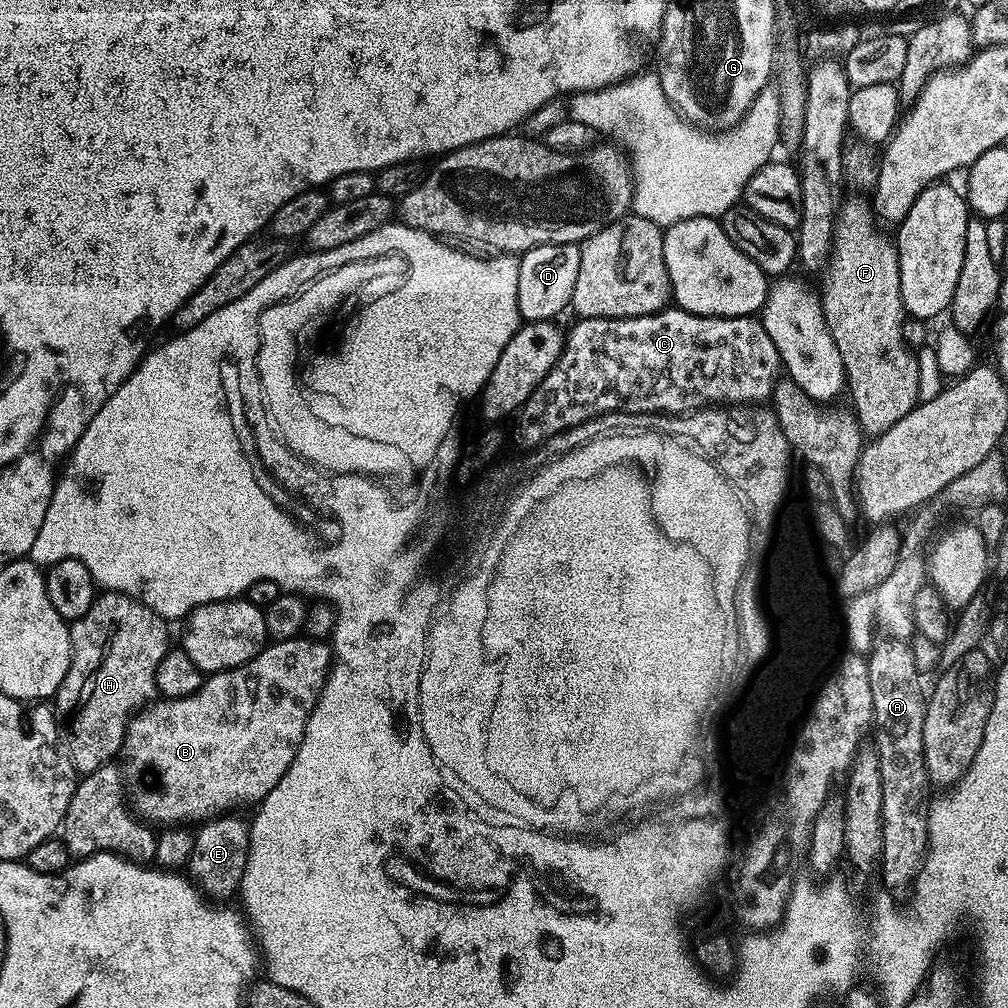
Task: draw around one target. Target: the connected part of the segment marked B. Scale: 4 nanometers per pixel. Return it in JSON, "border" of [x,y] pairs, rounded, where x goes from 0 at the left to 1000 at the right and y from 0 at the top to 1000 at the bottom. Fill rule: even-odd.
{"border":[[[293,633],[275,635],[267,638],[254,652],[240,661],[230,663],[227,667],[209,668],[203,674],[202,680],[192,688],[188,688],[185,692],[177,692],[176,694],[160,693],[157,697],[146,701],[143,705],[133,710],[128,715],[127,727],[123,730],[123,741],[121,743],[123,758],[121,757],[121,765],[125,775],[125,786],[129,791],[130,797],[133,799],[134,805],[144,814],[152,815],[151,813],[156,813],[159,819],[175,819],[180,815],[190,815],[187,813],[196,813],[195,815],[207,814],[211,811],[221,810],[229,804],[234,804],[237,798],[257,799],[258,795],[264,792],[264,788],[268,788],[268,784],[272,784],[272,780],[276,780],[276,776],[280,772],[280,768],[284,768],[288,756],[292,756],[309,708],[313,705],[318,688],[321,688],[325,668],[330,659],[330,640],[322,637],[320,634]]]}

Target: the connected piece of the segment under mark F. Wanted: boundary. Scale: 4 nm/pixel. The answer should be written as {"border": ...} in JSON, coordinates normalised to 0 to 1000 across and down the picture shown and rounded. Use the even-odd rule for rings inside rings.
{"border":[[[841,218],[828,223],[828,242],[823,257],[821,288],[815,292],[819,323],[835,351],[839,370],[839,383],[849,399],[847,412],[862,434],[870,435],[883,427],[893,415],[904,409],[913,392],[913,361],[901,350],[897,329],[893,320],[899,317],[895,292],[893,291],[893,261],[888,241],[876,238],[867,227],[853,218]]]}

